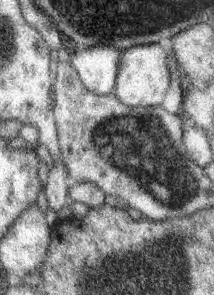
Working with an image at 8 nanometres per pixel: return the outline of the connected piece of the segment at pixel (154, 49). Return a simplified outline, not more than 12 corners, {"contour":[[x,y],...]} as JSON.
{"contour":[[158,42],[123,49],[114,95],[162,105],[173,85]]}

